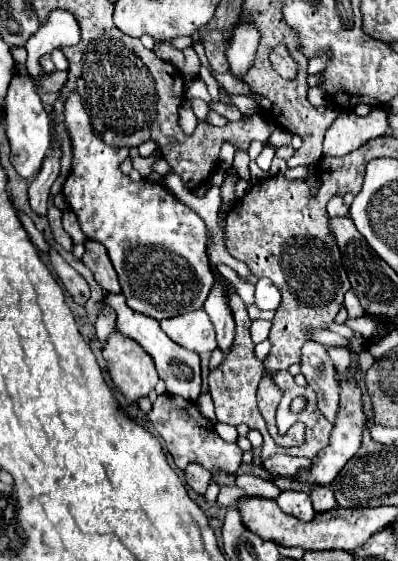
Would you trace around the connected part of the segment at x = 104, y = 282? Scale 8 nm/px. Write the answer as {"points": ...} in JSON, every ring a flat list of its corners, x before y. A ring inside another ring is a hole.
{"points":[[87,240,85,242,85,254,83,254,81,262,91,270,93,278,97,280,97,284,103,290,113,292,113,294,121,292,121,286,117,282,111,260,109,260,109,256,107,256,107,252,105,252,105,248,101,244,95,244,93,240]]}

